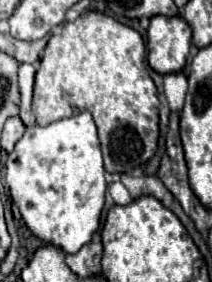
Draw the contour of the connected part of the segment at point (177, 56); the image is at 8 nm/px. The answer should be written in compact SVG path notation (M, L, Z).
M152 16L148 28L148 64L160 72L180 72L192 44L192 28L182 16Z

